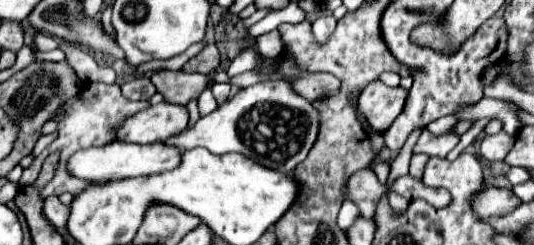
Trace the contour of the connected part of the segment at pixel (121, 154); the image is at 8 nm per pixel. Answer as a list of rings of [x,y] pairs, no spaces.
[[[114,141],[110,145],[102,147],[90,147],[74,153],[68,163],[68,171],[80,179],[86,181],[116,181],[116,179],[130,179],[130,177],[144,177],[144,175],[156,175],[170,169],[176,169],[180,165],[180,147],[176,145],[164,145],[164,143],[124,143]]]

